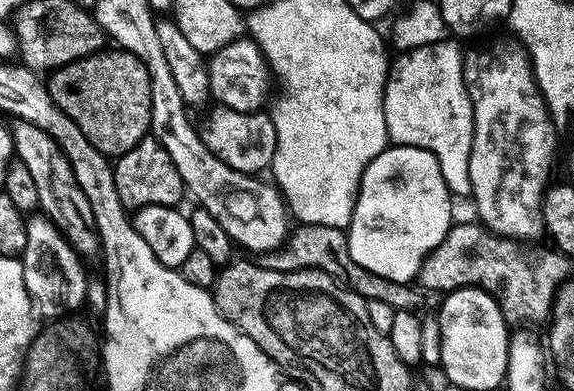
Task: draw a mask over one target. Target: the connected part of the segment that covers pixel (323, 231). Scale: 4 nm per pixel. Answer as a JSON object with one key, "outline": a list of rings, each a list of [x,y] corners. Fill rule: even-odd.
{"outline":[[[300,224],[295,228],[290,230],[287,240],[275,252],[258,254],[257,263],[261,267],[272,269],[273,271],[285,271],[286,273],[303,269],[319,269],[334,278],[339,284],[346,285],[355,294],[361,295],[366,301],[378,299],[389,304],[395,310],[410,309],[413,311],[419,307],[417,306],[419,295],[413,289],[415,288],[414,286],[393,283],[392,280],[373,275],[372,272],[365,271],[363,267],[353,261],[352,256],[349,255],[347,235],[344,230],[321,227],[320,224]]]}

